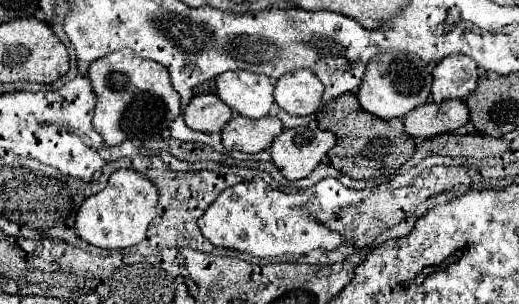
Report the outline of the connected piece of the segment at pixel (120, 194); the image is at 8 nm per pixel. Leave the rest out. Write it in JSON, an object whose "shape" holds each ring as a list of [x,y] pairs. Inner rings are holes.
{"shape":[[[118,169],[110,175],[108,185],[96,193],[84,199],[76,213],[76,233],[88,241],[90,245],[102,247],[102,249],[126,249],[140,239],[146,237],[146,229],[156,217],[158,207],[158,189],[144,177],[142,173],[136,173],[134,169]]]}

